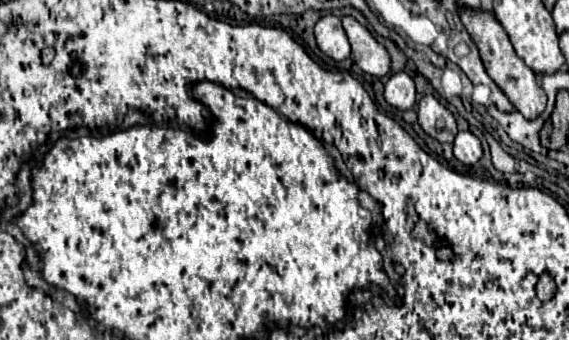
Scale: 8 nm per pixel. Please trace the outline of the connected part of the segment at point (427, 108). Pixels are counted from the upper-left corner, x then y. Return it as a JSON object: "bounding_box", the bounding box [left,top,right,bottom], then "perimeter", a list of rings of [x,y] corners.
{"bounding_box":[418,95,458,143],"perimeter":[[[424,95],[420,99],[418,123],[426,135],[434,137],[440,143],[452,143],[458,133],[454,115],[434,95]]]}

